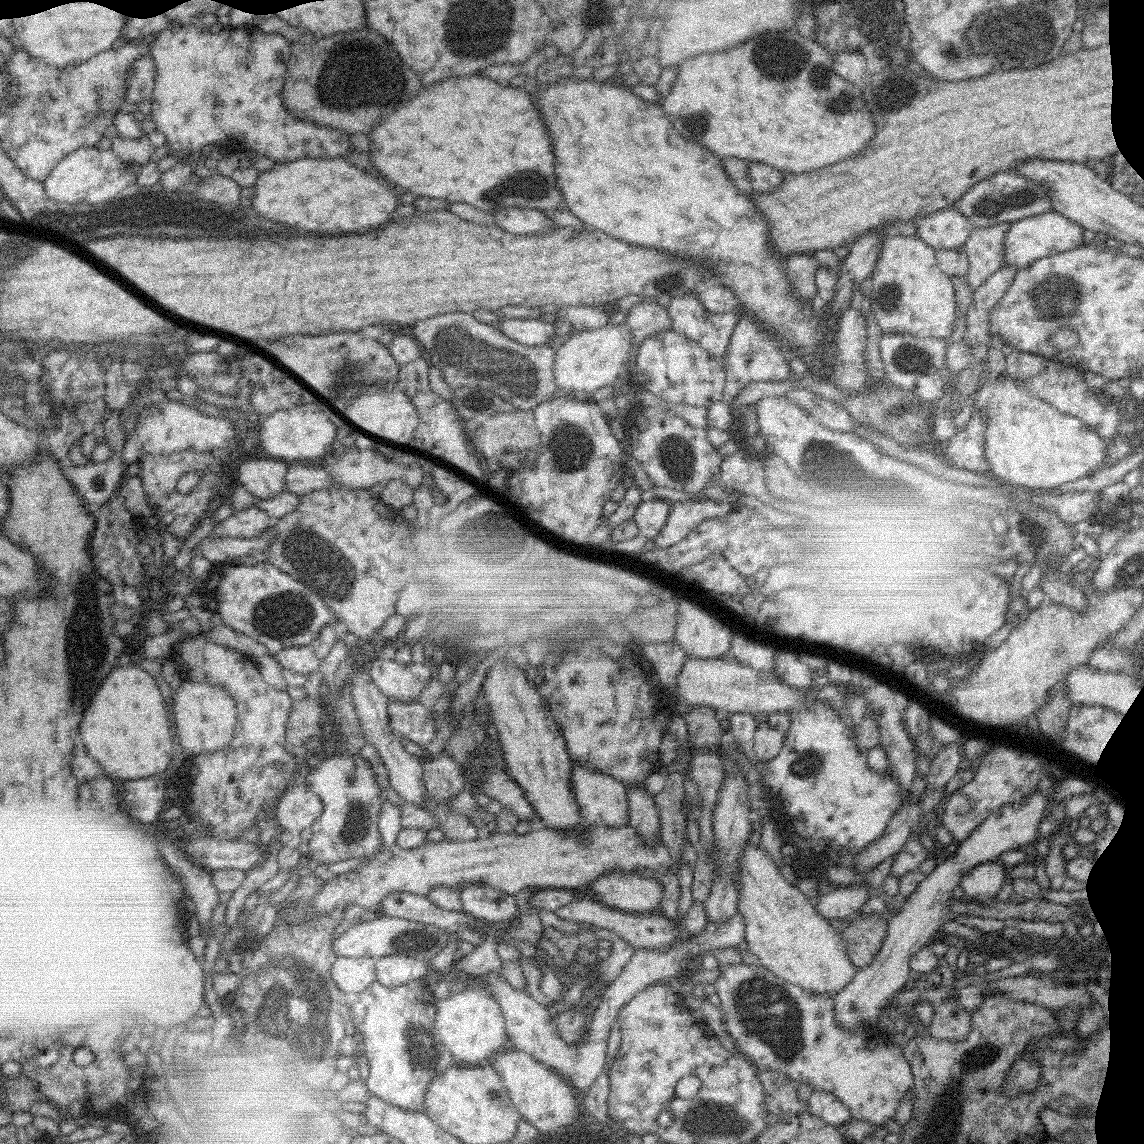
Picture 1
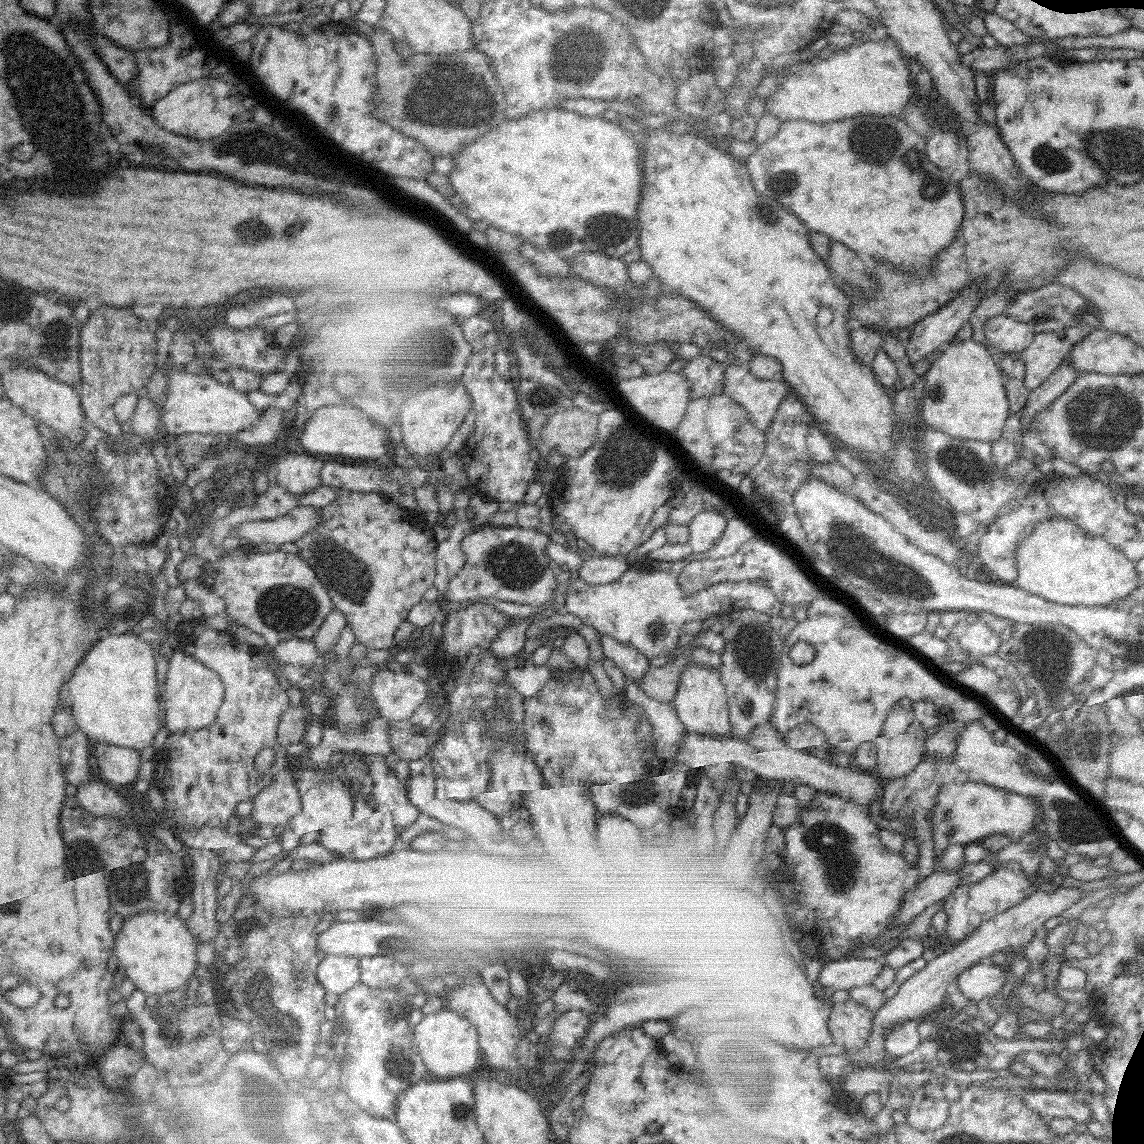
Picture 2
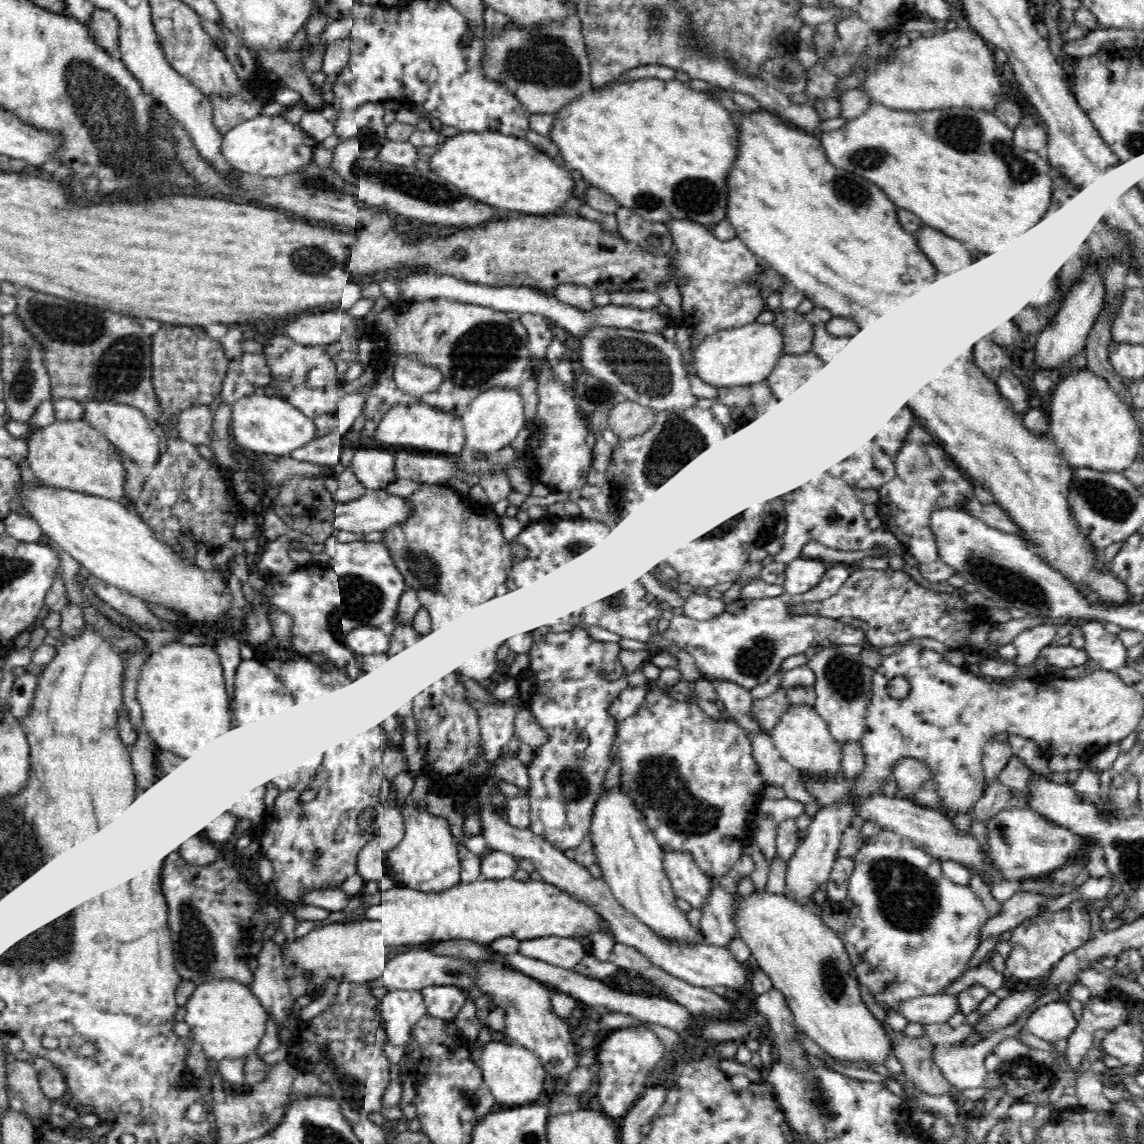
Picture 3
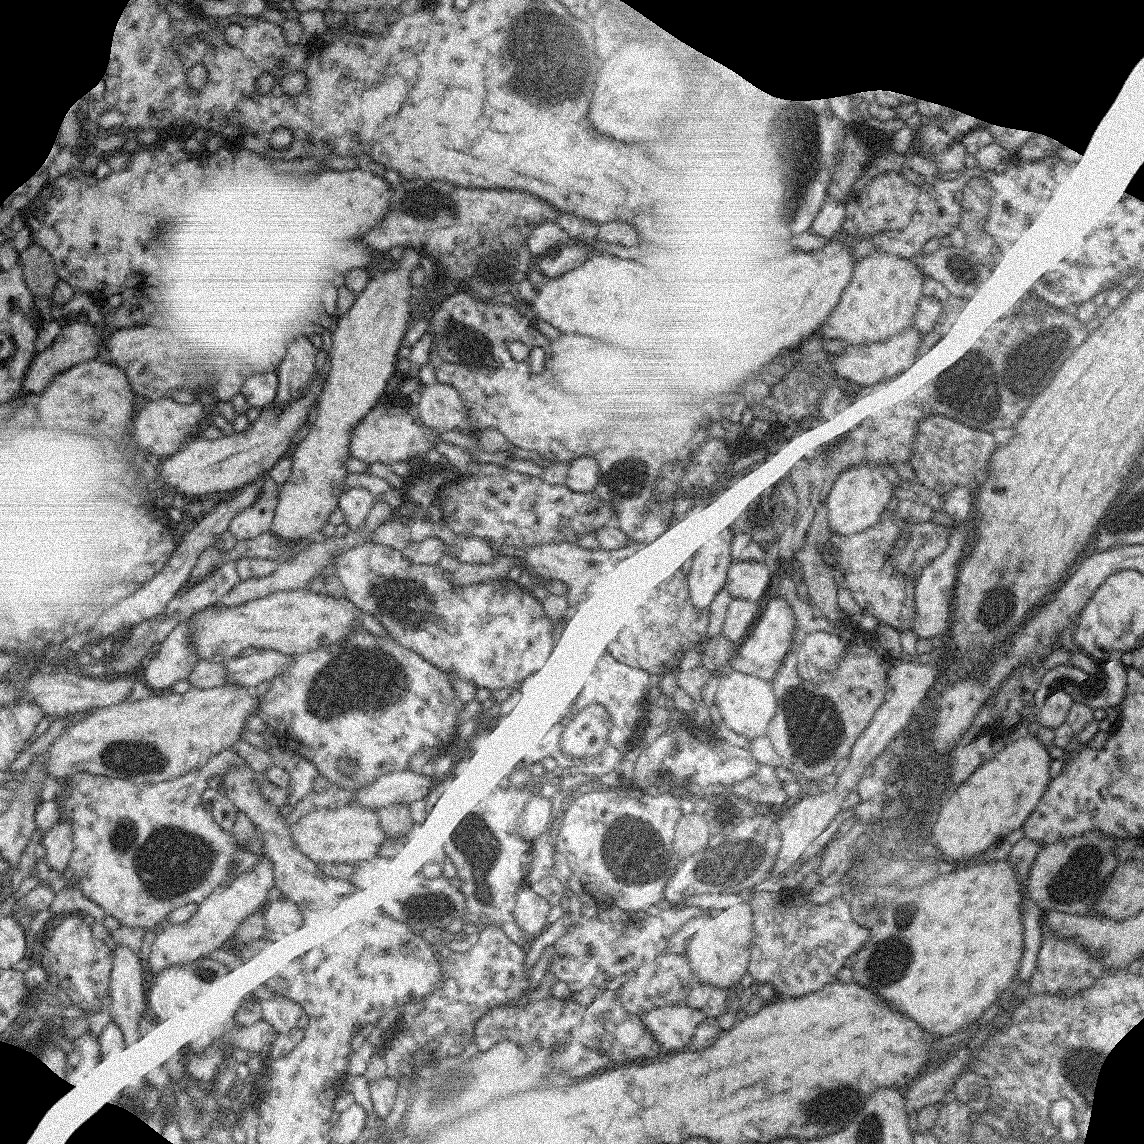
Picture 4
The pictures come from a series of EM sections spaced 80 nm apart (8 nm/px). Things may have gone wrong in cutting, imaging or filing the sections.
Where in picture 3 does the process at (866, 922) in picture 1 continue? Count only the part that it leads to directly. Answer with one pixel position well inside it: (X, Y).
(915, 1053)

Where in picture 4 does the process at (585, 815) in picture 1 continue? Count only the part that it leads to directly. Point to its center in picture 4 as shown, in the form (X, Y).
(264, 665)

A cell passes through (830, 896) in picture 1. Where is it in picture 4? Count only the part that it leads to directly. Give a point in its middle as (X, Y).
(58, 842)

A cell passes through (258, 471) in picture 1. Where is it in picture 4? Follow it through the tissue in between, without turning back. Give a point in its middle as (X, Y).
(748, 581)

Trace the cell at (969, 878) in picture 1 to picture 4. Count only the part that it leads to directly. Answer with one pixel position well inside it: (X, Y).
(4, 946)

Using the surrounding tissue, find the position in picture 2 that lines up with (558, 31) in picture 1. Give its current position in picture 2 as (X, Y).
(658, 71)

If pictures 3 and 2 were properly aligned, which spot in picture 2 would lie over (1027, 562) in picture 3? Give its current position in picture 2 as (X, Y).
(899, 545)

